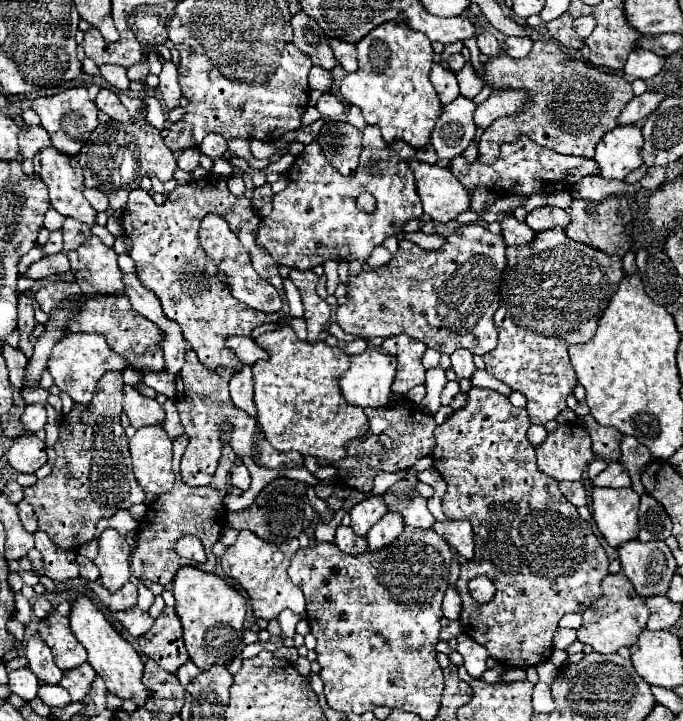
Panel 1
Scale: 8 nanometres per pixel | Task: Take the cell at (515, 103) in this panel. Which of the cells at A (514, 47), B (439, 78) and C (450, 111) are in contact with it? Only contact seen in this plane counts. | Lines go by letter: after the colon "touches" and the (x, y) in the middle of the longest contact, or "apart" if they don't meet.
A: apart
B: apart
C: touches (473, 117)

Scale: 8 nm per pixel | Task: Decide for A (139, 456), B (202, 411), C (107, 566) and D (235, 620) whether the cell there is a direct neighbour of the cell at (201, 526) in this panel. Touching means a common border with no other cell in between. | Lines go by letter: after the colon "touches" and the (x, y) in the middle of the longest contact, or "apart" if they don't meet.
A: touches (174, 476)
B: touches (215, 466)
C: touches (129, 565)
D: touches (192, 566)

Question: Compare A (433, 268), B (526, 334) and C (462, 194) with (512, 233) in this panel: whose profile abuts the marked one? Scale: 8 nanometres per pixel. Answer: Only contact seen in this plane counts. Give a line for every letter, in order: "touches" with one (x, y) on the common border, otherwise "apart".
A: touches (503, 239)
B: touches (521, 243)
C: apart

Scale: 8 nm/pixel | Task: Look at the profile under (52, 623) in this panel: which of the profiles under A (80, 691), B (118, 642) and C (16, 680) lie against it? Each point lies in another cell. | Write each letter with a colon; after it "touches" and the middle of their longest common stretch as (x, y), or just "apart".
A: touches (74, 667)
B: touches (77, 640)
C: apart

